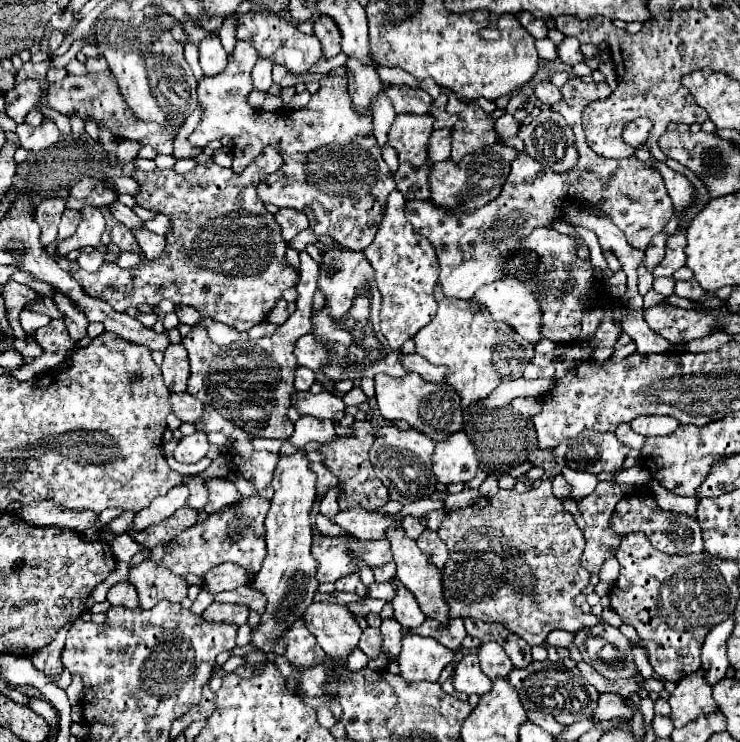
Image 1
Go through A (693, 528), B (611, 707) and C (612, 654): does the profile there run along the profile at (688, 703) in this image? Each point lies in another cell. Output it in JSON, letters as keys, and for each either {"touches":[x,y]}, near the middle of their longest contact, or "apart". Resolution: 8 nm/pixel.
{"A":"apart","B":"apart","C":"apart"}

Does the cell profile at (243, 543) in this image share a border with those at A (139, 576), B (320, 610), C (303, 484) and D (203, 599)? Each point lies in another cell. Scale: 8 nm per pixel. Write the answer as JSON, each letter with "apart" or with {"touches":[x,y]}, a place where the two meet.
{"A":{"touches":[171,570]},"B":"apart","C":{"touches":[265,537]},"D":"apart"}

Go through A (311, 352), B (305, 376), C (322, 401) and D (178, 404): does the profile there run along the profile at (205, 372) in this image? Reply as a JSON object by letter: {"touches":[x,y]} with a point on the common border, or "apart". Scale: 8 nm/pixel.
{"A":{"touches":[293,346]},"B":{"touches":[293,377]},"C":{"touches":[289,397]},"D":{"touches":[195,397]}}

